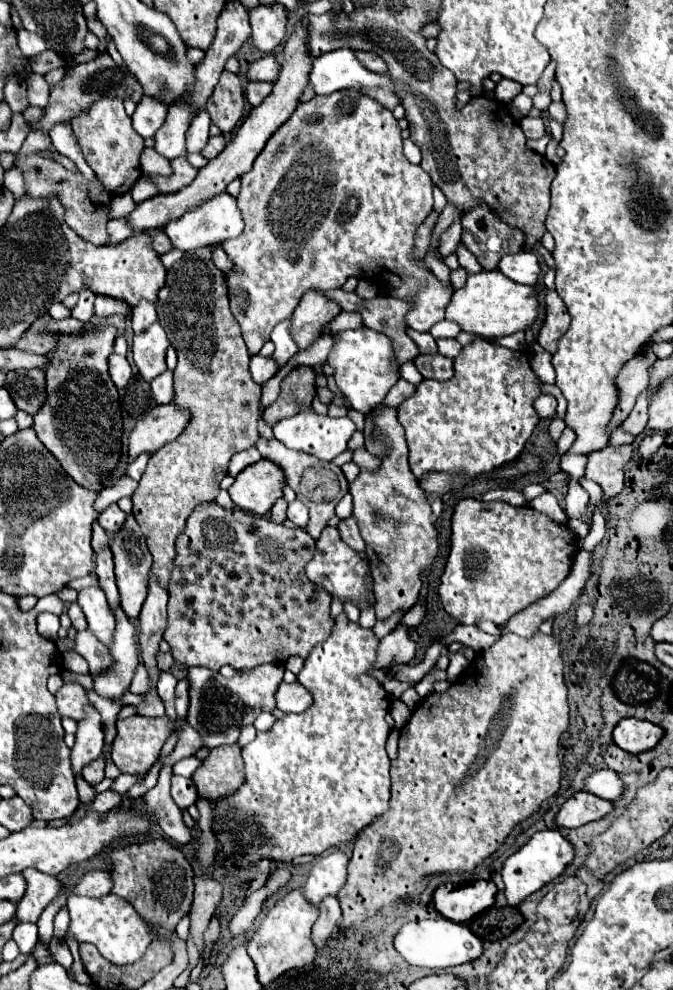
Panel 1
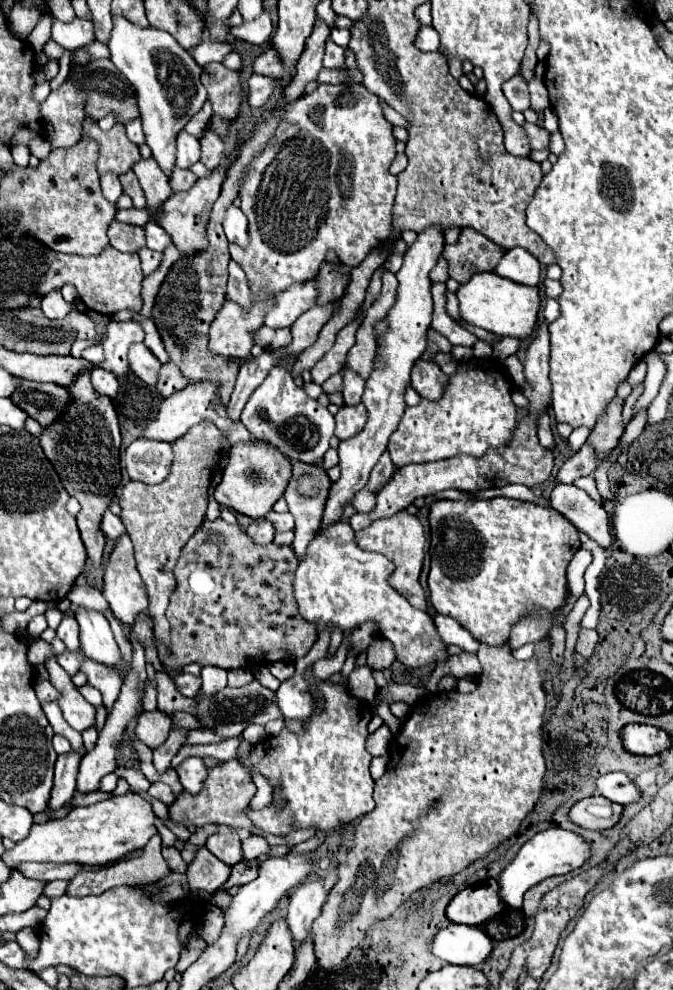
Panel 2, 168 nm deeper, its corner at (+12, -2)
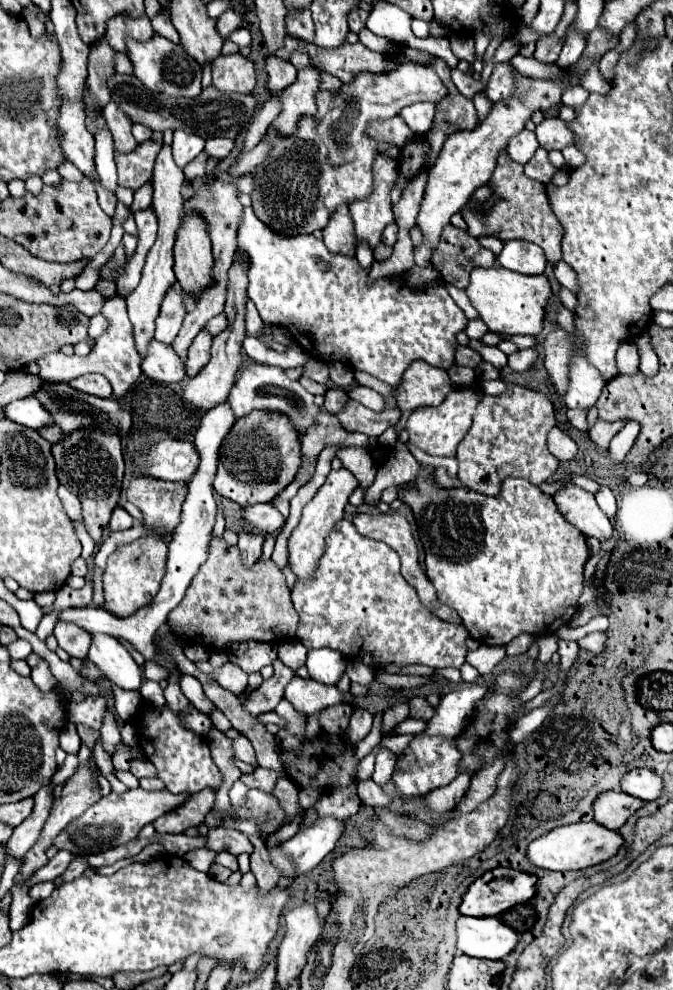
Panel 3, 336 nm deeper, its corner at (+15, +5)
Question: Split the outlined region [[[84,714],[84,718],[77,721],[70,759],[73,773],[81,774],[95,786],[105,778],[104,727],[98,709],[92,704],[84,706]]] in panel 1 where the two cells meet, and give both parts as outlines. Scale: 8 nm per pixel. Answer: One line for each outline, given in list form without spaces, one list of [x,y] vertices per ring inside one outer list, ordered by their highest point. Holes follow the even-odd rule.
[[[92,704],[84,706],[84,718],[77,721],[75,743],[71,747],[71,764],[75,775],[81,774],[87,763],[104,754],[105,735],[101,715]]]
[[[102,754],[100,758],[87,763],[87,766],[83,767],[81,775],[90,783],[90,785],[95,786],[105,778],[104,767],[105,755]]]

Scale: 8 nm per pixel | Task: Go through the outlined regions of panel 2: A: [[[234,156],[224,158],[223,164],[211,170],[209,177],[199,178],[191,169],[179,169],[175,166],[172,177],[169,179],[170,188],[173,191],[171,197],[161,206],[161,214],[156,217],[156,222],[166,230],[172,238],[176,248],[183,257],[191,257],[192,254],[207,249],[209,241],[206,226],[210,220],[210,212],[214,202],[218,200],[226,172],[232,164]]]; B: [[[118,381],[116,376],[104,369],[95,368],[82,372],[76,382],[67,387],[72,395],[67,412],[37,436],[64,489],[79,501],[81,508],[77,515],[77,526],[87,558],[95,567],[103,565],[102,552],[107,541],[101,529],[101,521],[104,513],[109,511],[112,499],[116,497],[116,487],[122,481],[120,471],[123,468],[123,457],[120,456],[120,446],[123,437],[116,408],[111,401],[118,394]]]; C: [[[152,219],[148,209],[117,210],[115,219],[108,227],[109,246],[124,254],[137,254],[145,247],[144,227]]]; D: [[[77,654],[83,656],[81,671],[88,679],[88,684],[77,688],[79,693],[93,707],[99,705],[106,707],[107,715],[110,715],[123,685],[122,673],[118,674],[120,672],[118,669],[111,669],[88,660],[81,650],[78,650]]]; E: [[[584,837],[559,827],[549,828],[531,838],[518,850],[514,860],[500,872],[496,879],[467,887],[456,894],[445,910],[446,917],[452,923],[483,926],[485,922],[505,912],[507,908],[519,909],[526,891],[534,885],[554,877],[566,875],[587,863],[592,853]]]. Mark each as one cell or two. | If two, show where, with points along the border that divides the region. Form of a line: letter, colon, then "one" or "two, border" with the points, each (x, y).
A: two, border (199, 178), (187, 190), (173, 192)
B: two, border (91, 370), (89, 373), (91, 386), (101, 395), (108, 396), (111, 399)
C: two, border (115, 218), (129, 223), (143, 228)
D: two, border (88, 684), (101, 694), (101, 702), (103, 704)
E: two, border (497, 880), (501, 898), (509, 907)

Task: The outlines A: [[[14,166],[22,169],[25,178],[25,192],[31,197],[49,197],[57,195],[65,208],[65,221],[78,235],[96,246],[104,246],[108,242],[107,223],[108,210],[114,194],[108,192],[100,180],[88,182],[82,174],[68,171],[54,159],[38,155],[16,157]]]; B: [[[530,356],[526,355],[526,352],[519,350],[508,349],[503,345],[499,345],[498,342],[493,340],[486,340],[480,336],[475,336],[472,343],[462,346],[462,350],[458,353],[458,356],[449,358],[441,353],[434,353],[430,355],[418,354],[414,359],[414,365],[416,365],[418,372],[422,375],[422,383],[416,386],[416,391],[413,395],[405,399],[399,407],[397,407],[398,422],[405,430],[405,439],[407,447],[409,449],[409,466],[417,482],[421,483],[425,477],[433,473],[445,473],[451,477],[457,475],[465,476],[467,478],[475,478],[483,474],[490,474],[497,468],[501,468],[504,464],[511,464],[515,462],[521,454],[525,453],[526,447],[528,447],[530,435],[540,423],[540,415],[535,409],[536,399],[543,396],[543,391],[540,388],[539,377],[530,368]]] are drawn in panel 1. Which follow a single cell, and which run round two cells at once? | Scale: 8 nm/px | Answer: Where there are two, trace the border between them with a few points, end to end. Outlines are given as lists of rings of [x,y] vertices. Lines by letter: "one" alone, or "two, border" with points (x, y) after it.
A: one
B: two, border (453, 358), (453, 374), (449, 378), (446, 380), (423, 379)

